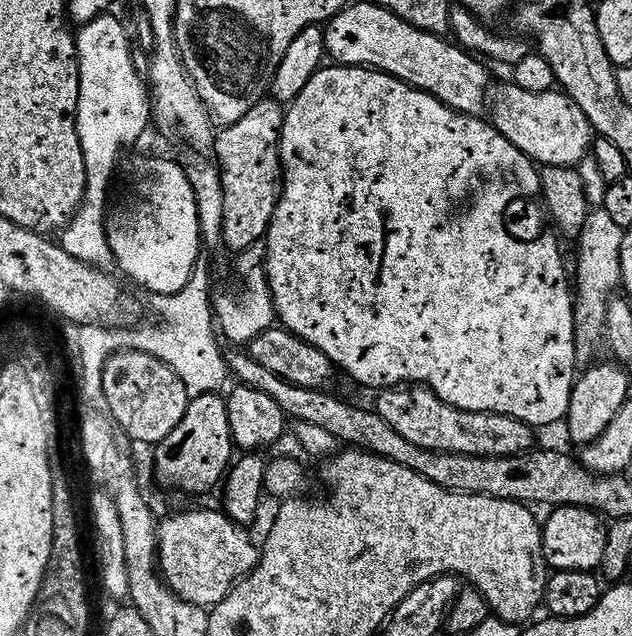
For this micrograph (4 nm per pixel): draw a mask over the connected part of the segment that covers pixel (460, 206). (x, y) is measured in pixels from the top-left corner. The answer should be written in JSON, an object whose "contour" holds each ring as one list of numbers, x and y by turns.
{"contour":[[327,64,327,65,324,65,324,66,323,66,323,67,322,67,322,68,321,68,321,69,320,69,320,70,319,70,319,71,318,71,318,72,316,72,316,74,314,74,314,75,313,75,313,76,312,76,312,77,311,77,311,79,310,79,310,80,309,80,309,84,305,84,305,88,304,88,304,89,303,89,303,90,302,90,302,91,301,91,301,92,300,92,300,94,299,94,299,96,298,96,298,99,297,99,297,100,296,100,296,101,294,101,294,102,292,102,292,103,290,103,290,106,289,106,289,109,288,109,288,110,287,110,287,111,286,111,286,114,285,114,285,117,284,117,284,119,283,119,283,140,282,140,282,143,281,143,281,154,282,154,282,157,283,157,283,158,284,158,284,159,286,159,286,162,285,162,285,177,284,177,284,179,283,179,283,181,282,181,282,183,281,183,281,193,280,193,280,195,279,195,279,205,278,205,278,206,276,206,276,208,275,208,275,215,274,215,274,216,273,216,273,217,272,217,272,218,271,218,271,228,270,228,270,230,268,230,268,232,267,232,267,236,266,236,266,241,267,241,267,256,266,256,266,258,265,258,265,270,266,270,266,272,267,272,267,279,268,279,268,281,269,281,269,286,270,286,270,288,271,288,271,290,272,290,272,296,273,296,273,298,274,298,274,302,275,302,275,310,276,310,276,315,277,315,277,316,278,316,278,319,279,319,279,320,280,320,280,323,281,323,281,324,282,324,282,325,283,325,283,326,284,326,284,327,285,327,285,328,286,328,286,329,288,329,288,330,291,330,291,331,293,331,293,332,294,332,294,334,295,334,295,335,296,335,296,336,297,336,297,337,299,337,299,338,302,338,302,339,303,339,303,340,305,340,305,341,306,341,306,342,307,342,307,343,308,343,308,344,310,344,310,346,313,346,313,347,315,347,315,348,317,348,317,349,318,349,318,350,319,350,319,351,321,351,321,353,323,353,323,354,324,354,324,353,325,353,325,352,326,352,326,351,327,351,327,346,331,346,331,345,332,345,332,344,333,344,333,345,334,345,334,346,335,346,335,353,336,353,336,355,337,355,337,358,338,358,338,361,339,361,339,362,340,362,340,363,341,363,341,366,342,366,342,362,341,362,341,361,343,361,343,366,344,366,344,368,345,368,345,369,347,369,347,370,352,370,352,372,353,372,353,373,355,373,355,374,356,374,356,376,357,376,357,377,359,377,359,378,360,378,360,380,361,380,361,381,363,381,363,382,372,382,372,384,373,384,373,385,375,385,375,388,383,388,383,387,386,387,386,386,387,386,387,385,388,385,388,384,398,384,398,383,401,383,401,382,410,382,410,383,412,383,412,384,418,384,418,385,420,385,420,386,428,386,428,388,430,388,430,389,431,389,431,391,432,391,432,392,434,392,434,394,435,394,435,395,437,395,437,396,438,396,438,397,439,397,439,398,440,398,440,399,441,399,441,400,445,400,445,404,449,404,449,405,450,405,450,406,452,406,452,407,453,407,453,408,457,408,457,409,458,409,458,410,464,410,464,412,465,412,465,413,466,413,466,414,481,414,481,415,484,415,484,416,496,416,496,415,495,415,495,414,503,414,503,415,499,415,499,416,502,416,502,417,503,417,503,418,504,418,504,419,507,419,507,420,514,420,514,421,516,421,516,422,518,422,518,423,520,423,520,424,526,424,526,422,528,422,528,424,529,424,529,425,531,425,531,426,551,426,551,425,553,425,553,424,554,424,554,422,559,422,559,423,562,423,562,422,563,422,563,421,564,421,564,419,566,419,566,416,567,416,567,409,568,409,568,408,569,408,569,404,570,404,570,403,571,403,571,387,572,387,572,386,574,386,574,385,575,385,575,379,576,379,576,377,577,377,577,367,576,367,576,363,575,363,575,342,574,342,574,334,575,334,575,324,574,324,574,316,575,316,575,307,576,307,576,301,577,301,577,298,576,298,576,295,575,295,575,294,574,294,574,293,573,293,573,282,572,282,572,279,571,279,571,278,570,278,570,277,569,277,569,279,567,279,567,266,566,266,566,264,565,264,565,263,563,263,563,254,562,254,562,252,561,252,561,251,559,251,559,246,558,246,558,244,557,244,557,243,555,243,555,238,556,238,556,235,555,235,555,234,554,234,554,233,551,233,551,234,552,234,552,235,551,235,551,234,539,234,539,235,537,235,537,236,536,236,536,238,527,238,527,237,529,237,529,236,530,236,530,234,531,234,531,230,530,230,530,228,529,228,529,227,527,227,527,226,515,226,515,227,513,227,513,228,512,228,512,230,511,230,511,225,513,225,513,224,514,224,514,222,539,222,539,221,541,221,541,220,542,220,542,218,545,218,545,212,544,212,544,209,543,209,543,208,542,208,542,207,540,207,540,205,539,205,539,204,538,204,538,203,535,203,535,202,533,202,533,203,530,203,530,204,533,204,533,205,531,205,531,206,530,206,530,208,529,208,529,212,527,212,527,210,526,210,526,208,525,208,525,207,524,207,524,206,523,206,523,205,522,205,522,204,521,204,521,202,520,202,520,200,523,200,523,194,522,194,522,192,521,192,521,190,520,190,520,189,519,189,519,184,518,184,518,183,517,183,517,181,516,181,516,179,515,179,515,167,516,167,516,165,517,165,517,159,515,159,515,158,517,158,517,151,516,151,516,149,515,149,515,147,514,147,514,146,512,146,512,145,511,145,511,142,510,142,510,141,509,141,509,140,507,140,507,139,506,139,506,138,505,138,505,136,503,136,503,135,502,135,502,134,501,134,501,132,499,132,499,131,497,131,497,130,495,130,495,127,494,127,494,126,492,126,492,125,491,125,491,123,490,123,490,121,487,121,487,120,484,120,484,119,483,119,483,118,482,118,482,117,479,117,479,116,468,116,468,115,466,115,466,114,458,114,458,113,457,113,457,111,455,111,455,110,451,110,451,109,450,109,450,108,448,108,448,107,447,107,447,106,446,106,446,105,445,105,445,104,441,104,441,103,440,103,440,102,439,102,439,101,437,101,437,99,435,99,435,98,434,98,434,96,433,96,433,95,432,95,432,94,427,94,427,93,425,93,425,92,424,92,424,90,415,90,415,89,414,89,414,88,413,88,413,87,411,87,411,86,410,86,410,85,409,85,409,84,405,84,405,83,404,83,404,82,403,82,403,81,401,81,401,80,400,80,400,79,399,79,399,78,394,78,394,76,392,76,392,75,391,75,391,74,384,74,384,73,383,73,383,71,382,71,382,70,380,70,380,69,378,69,378,68,372,68,372,67,370,67,370,66,365,66,365,65,362,65,362,64]]}

